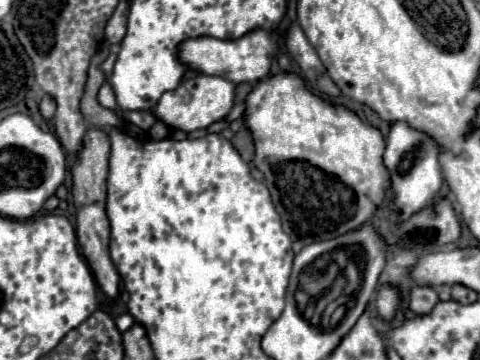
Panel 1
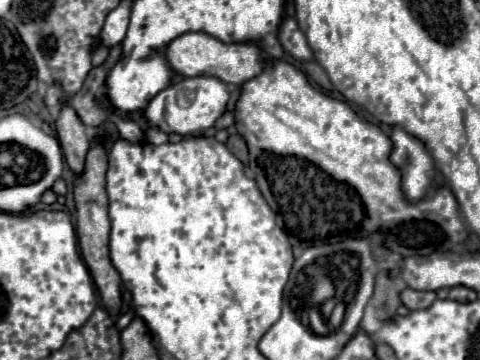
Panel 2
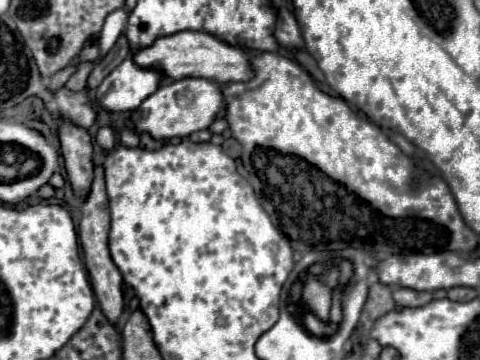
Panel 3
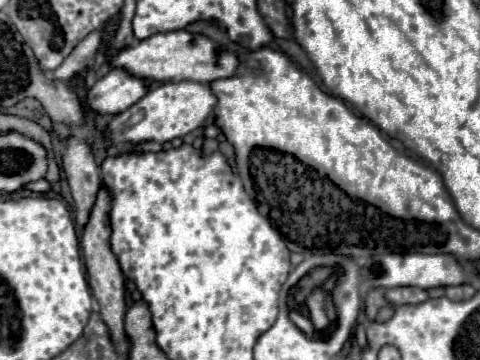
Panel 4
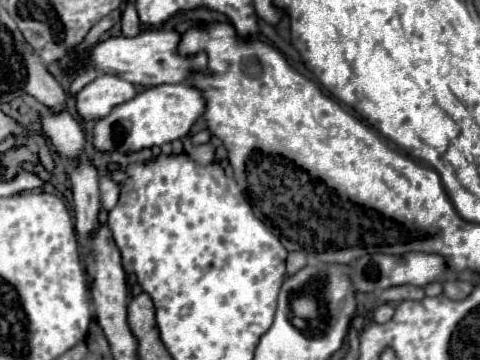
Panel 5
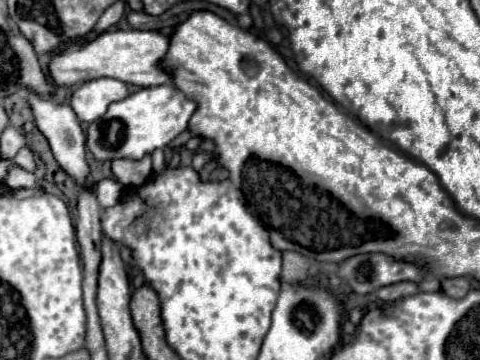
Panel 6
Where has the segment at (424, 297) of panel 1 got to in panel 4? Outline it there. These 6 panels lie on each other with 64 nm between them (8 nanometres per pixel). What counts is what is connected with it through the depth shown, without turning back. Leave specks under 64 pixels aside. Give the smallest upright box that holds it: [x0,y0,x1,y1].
[386,288,428,306]

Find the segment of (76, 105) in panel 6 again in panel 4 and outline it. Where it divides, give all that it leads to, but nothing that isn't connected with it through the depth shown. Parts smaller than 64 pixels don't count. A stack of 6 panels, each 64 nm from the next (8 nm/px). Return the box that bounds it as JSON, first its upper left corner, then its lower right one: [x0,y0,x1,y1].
[86,68,148,114]

